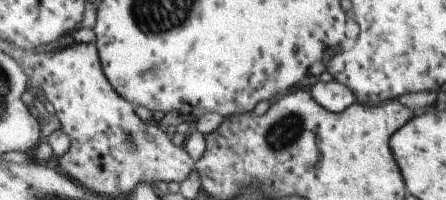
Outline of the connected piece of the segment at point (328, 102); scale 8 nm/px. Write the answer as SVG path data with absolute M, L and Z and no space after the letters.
M337 80L328 83L314 81L310 91L317 102L331 112L341 113L358 101L354 90Z

